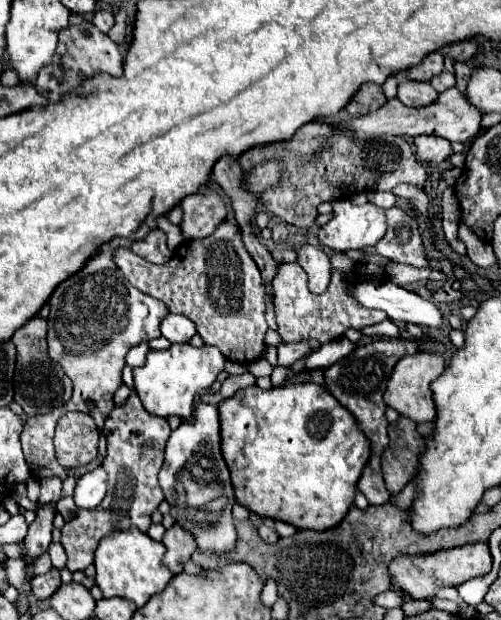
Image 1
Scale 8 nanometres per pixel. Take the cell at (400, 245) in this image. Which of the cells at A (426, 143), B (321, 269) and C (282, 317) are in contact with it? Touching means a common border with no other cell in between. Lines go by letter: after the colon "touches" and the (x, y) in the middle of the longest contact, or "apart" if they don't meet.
A: apart
B: apart
C: touches (379, 254)

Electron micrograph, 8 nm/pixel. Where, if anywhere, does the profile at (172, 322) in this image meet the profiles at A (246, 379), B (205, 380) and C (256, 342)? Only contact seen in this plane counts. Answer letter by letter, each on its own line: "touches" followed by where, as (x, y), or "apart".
A: apart
B: touches (179, 342)
C: touches (186, 317)

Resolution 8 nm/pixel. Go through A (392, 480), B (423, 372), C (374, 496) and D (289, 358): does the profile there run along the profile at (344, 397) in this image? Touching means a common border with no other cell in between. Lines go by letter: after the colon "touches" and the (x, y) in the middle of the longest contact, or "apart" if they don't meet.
A: touches (384, 447)
B: touches (391, 374)
C: touches (374, 471)
D: apart

